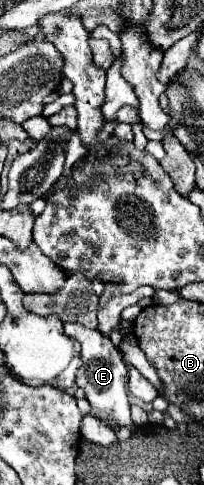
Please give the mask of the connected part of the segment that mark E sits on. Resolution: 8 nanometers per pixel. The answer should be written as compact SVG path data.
M65 323L65 335L79 341L81 345L81 359L83 359L83 367L77 373L77 385L83 387L87 401L91 403L91 407L103 411L105 415L111 417L111 423L117 427L129 425L131 415L129 415L129 395L127 395L127 381L129 381L129 373L127 373L127 365L119 353L119 349L111 343L109 337L101 335L95 329L87 329L81 327L79 323Z

